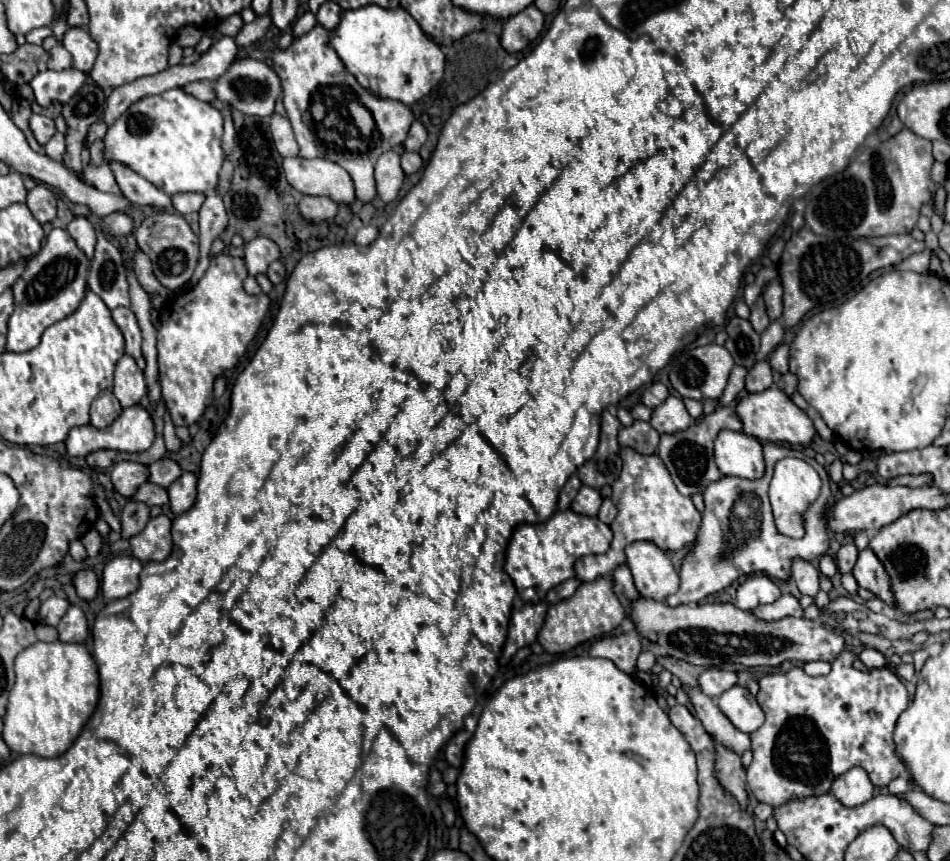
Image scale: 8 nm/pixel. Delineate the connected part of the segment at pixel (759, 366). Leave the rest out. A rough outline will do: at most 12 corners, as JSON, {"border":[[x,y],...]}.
{"border":[[758,361],[746,377],[746,391],[758,393],[774,383],[768,361]]}

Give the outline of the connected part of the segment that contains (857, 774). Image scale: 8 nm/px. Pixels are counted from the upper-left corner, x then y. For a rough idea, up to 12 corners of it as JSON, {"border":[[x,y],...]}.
{"border":[[864,769],[840,775],[830,793],[844,807],[864,805],[874,785]]}

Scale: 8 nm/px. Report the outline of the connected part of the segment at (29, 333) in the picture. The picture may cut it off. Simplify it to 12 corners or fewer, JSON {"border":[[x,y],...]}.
{"border":[[68,231],[12,285],[6,351],[24,353],[78,309],[88,259]]}

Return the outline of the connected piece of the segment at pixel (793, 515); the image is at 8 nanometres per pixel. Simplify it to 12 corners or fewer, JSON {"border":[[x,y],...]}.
{"border":[[806,461],[776,463],[770,503],[776,527],[804,535],[802,511],[818,497],[820,477]]}

